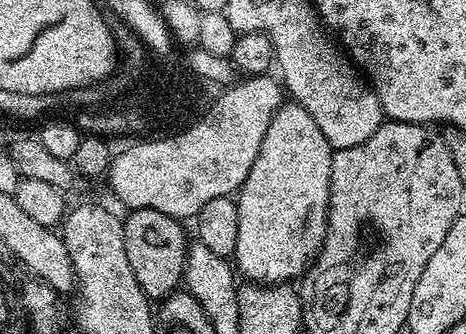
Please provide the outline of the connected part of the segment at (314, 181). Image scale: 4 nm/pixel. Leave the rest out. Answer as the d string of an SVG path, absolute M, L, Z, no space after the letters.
M320 129L304 132L304 146L296 146L291 140L272 141L265 140L260 146L235 199L238 240L234 266L252 284L288 284L299 279L324 247L328 230L328 188L334 153L328 141Z

